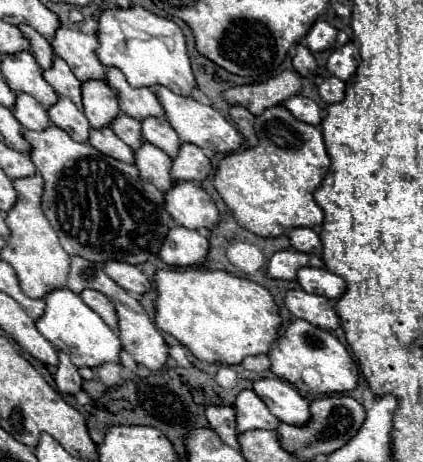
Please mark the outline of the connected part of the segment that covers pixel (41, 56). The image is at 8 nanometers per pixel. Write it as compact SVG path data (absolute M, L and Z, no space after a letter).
M22 24L22 26L18 26L18 28L20 28L22 34L28 38L36 62L38 62L44 70L48 70L48 68L52 66L52 60L54 60L54 48L52 48L52 44L50 44L44 36L40 36L34 28L30 28L30 26L26 26L26 24Z

